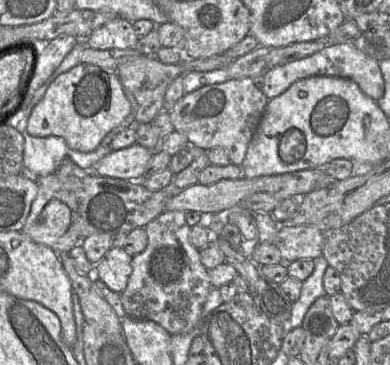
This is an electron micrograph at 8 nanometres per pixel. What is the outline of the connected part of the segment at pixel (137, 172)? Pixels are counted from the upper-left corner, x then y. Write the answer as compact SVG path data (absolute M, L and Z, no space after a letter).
M138 143L120 150L111 150L93 167L98 175L125 180L141 180L154 151Z

